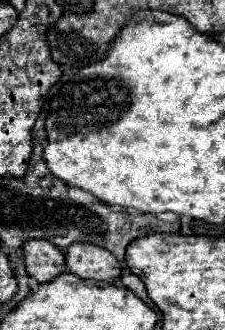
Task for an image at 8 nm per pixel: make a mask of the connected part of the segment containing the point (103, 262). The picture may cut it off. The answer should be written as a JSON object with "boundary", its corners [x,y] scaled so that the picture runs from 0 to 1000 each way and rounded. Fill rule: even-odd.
{"boundary":[[[320,736],[293,748],[293,815],[373,839],[373,845],[427,845],[427,852],[480,852],[498,858],[516,839],[533,839],[533,797],[516,779],[418,736]]]}

